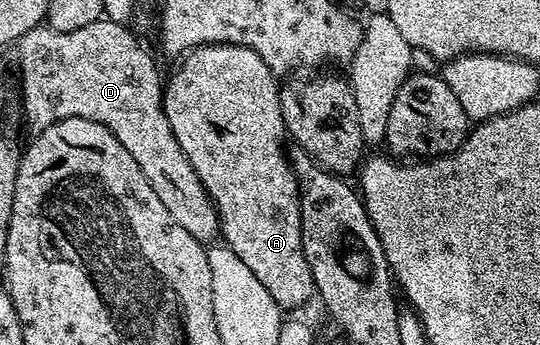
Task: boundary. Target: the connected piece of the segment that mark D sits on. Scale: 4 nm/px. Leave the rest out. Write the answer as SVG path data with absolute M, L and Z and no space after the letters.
M101 19L90 23L86 27L78 27L78 31L62 31L59 33L53 29L41 27L31 29L26 36L21 37L18 42L18 50L20 49L20 93L24 96L24 117L28 120L28 125L32 128L32 131L45 129L62 119L70 119L71 117L94 119L98 123L105 125L118 139L118 143L122 143L122 147L126 147L126 151L130 151L130 155L134 155L134 163L138 163L138 167L142 167L146 179L150 179L150 187L154 187L154 191L158 191L158 199L162 199L166 211L170 211L170 215L174 215L174 223L186 227L186 231L190 231L190 235L194 235L194 239L198 239L202 243L212 243L208 241L214 240L215 237L217 240L222 233L220 216L216 213L216 204L212 201L212 196L208 193L206 187L201 183L194 171L194 167L190 165L190 159L186 159L182 147L178 147L178 139L174 139L174 131L164 114L164 90L162 88L162 77L160 81L160 73L156 70L156 61L140 46L139 39L128 28L127 24L119 21Z

